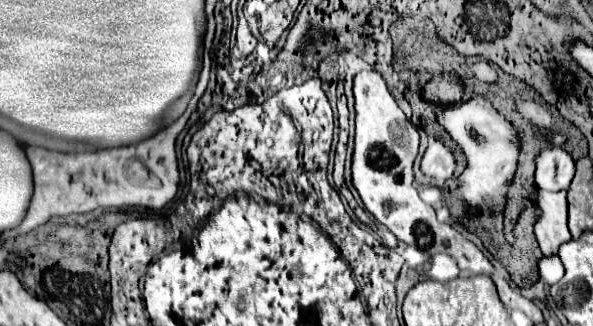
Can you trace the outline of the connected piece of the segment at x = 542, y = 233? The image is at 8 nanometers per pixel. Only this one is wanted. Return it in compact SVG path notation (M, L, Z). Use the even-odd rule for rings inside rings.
M538 190L536 205L541 208L541 218L535 224L535 234L543 254L553 254L571 238L567 228L567 200L565 192Z

